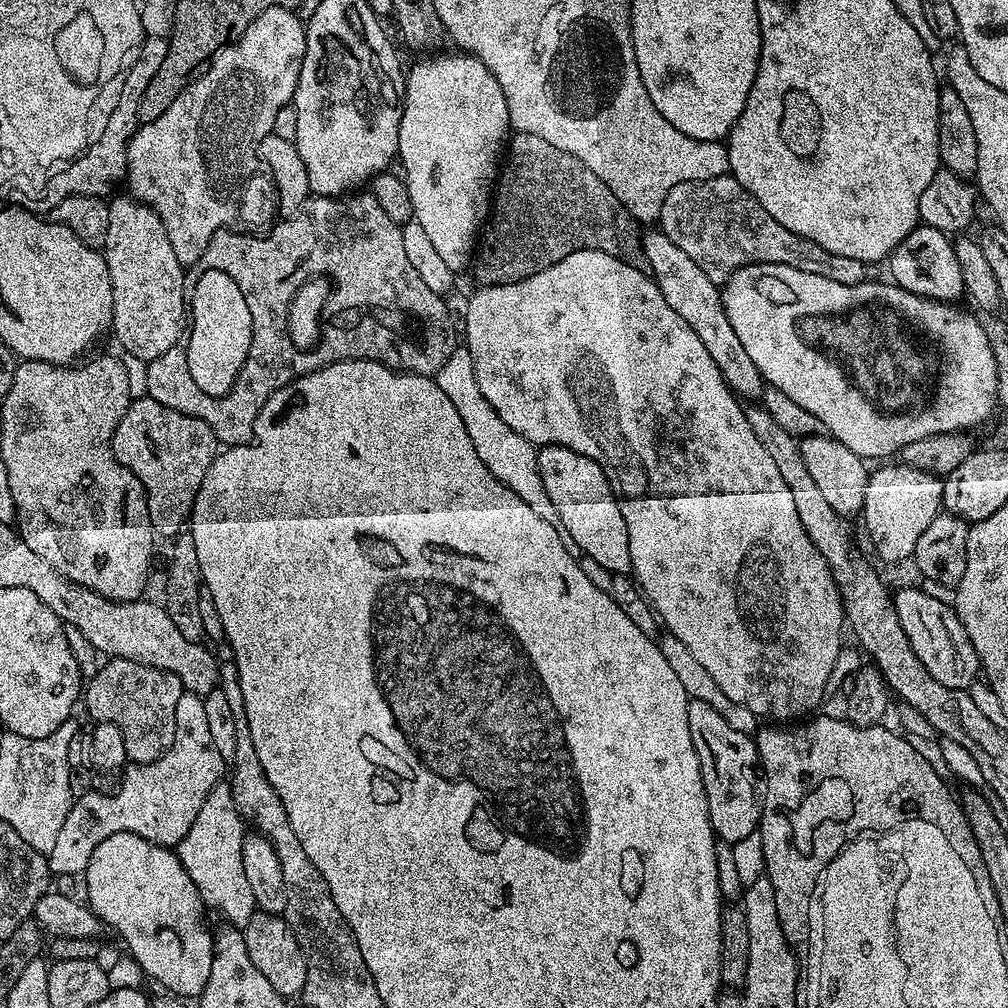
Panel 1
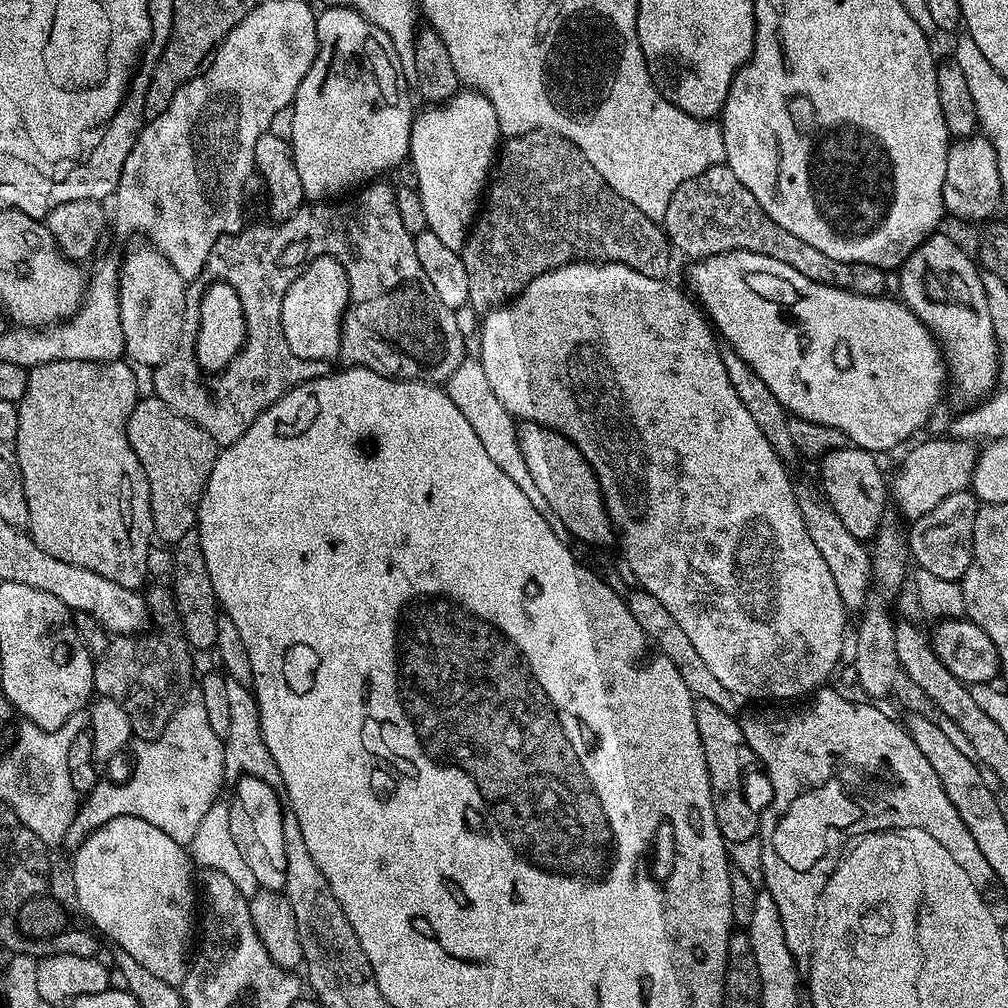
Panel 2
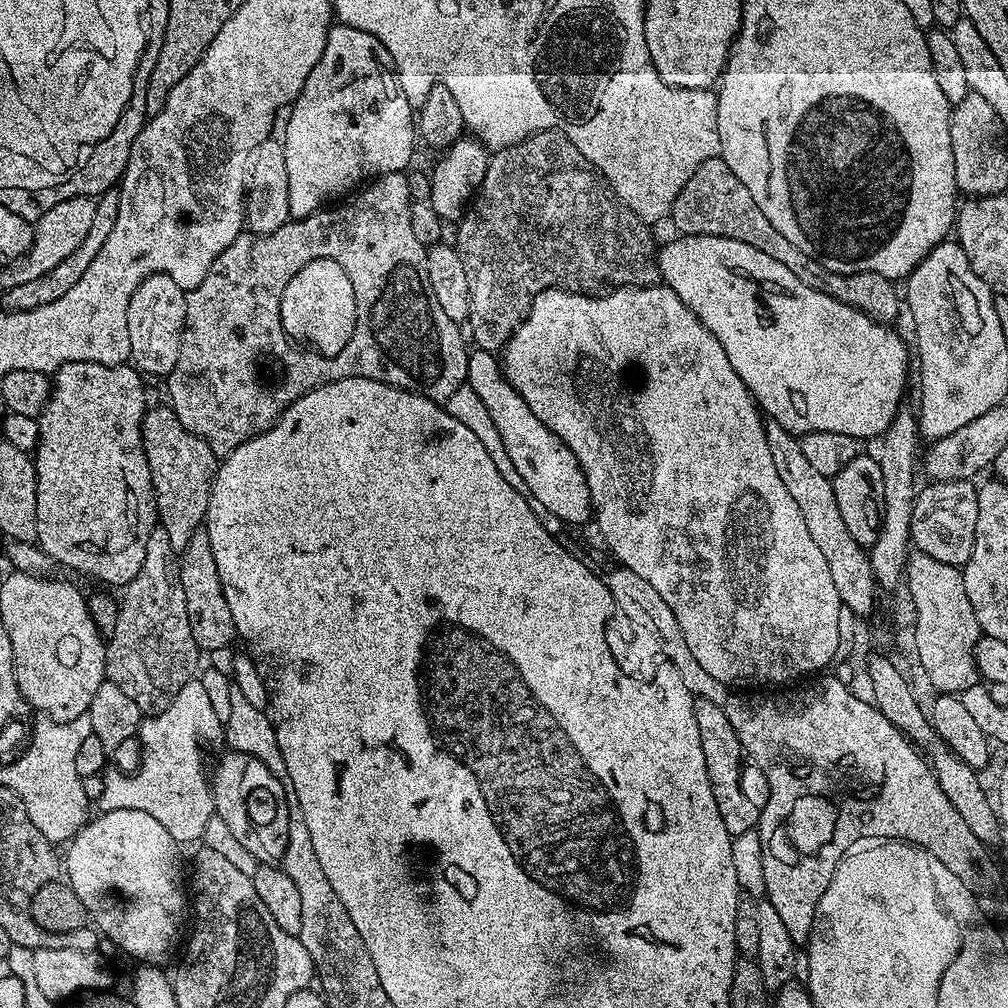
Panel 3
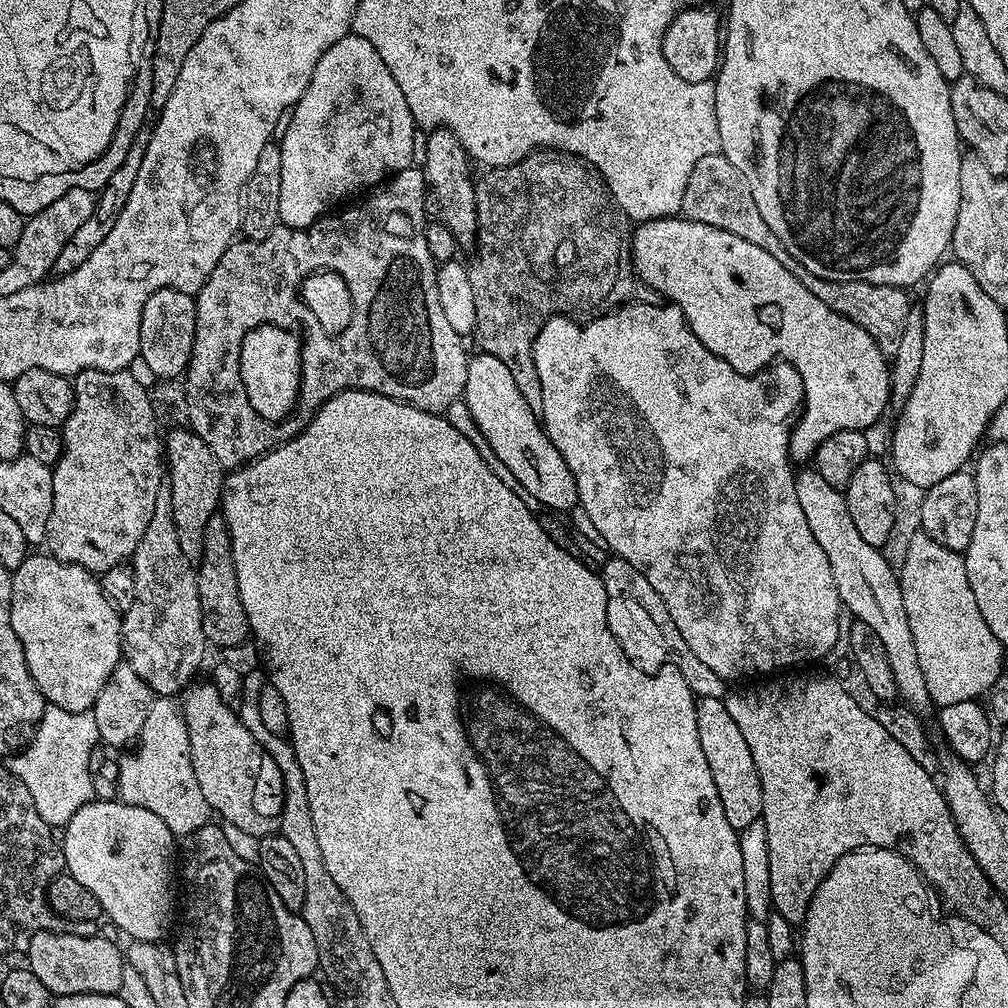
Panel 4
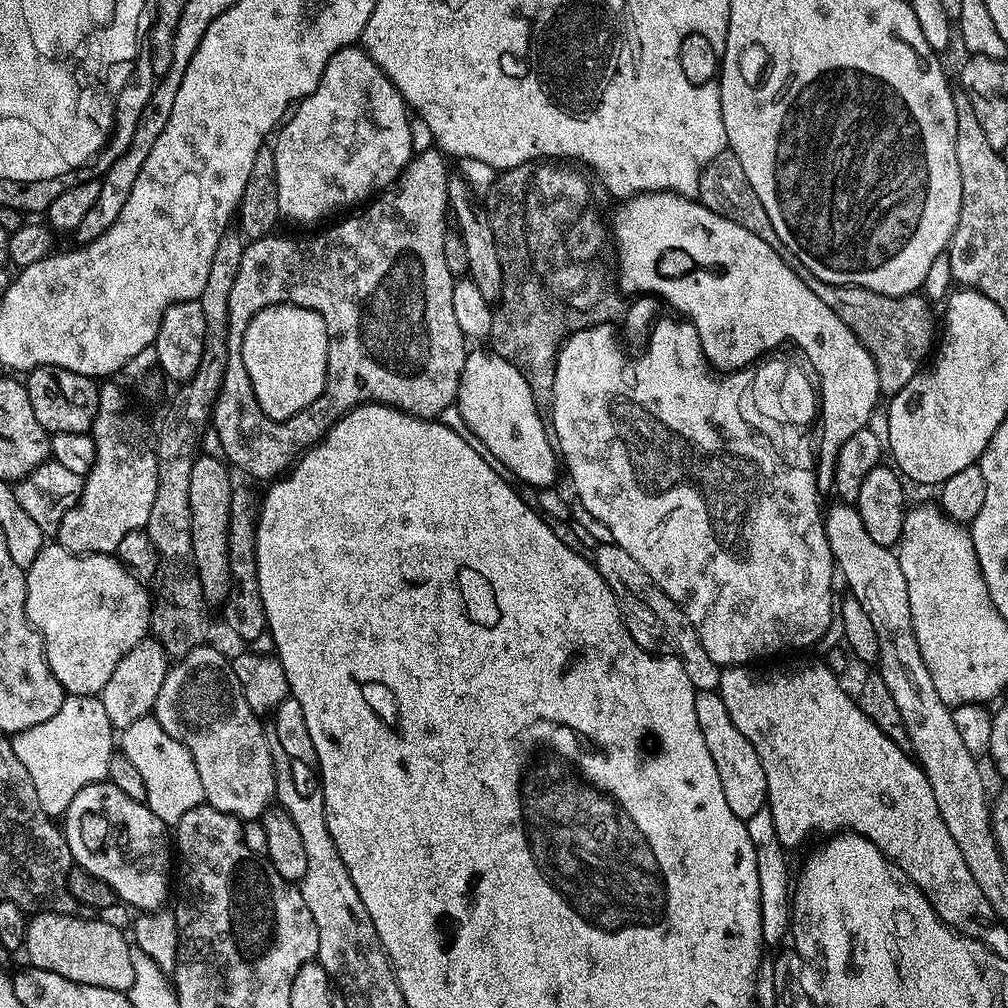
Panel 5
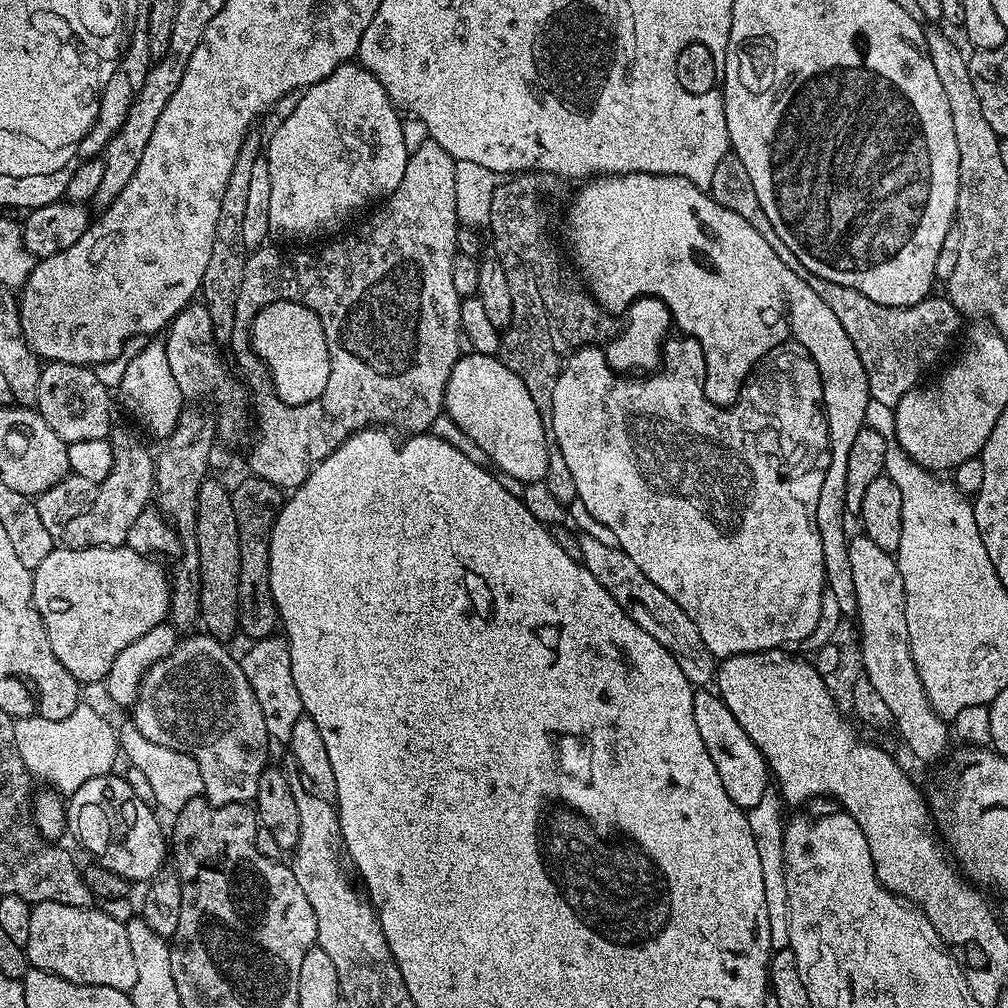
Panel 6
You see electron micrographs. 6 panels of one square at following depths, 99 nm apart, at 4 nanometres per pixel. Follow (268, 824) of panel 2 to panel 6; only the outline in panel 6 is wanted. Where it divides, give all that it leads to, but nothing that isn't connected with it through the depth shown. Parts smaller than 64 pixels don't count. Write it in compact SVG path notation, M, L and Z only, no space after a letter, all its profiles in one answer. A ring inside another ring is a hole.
M199 634L179 641L176 649L162 658L142 678L140 697L130 712L131 723L150 742L158 746L170 746L185 752L198 762L198 774L204 783L203 795L210 804L248 804L258 794L258 778L269 767L268 744L262 709L254 696L250 682L243 673L240 660L227 652L225 645L213 636Z

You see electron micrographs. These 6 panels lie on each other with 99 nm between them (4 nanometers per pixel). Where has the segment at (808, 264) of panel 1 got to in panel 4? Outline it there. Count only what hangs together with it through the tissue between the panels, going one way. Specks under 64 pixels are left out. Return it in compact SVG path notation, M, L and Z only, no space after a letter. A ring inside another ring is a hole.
M723 152L706 154L706 158L701 158L694 165L694 170L690 170L690 182L686 182L686 194L682 194L680 212L685 220L706 222L710 226L718 226L718 230L730 230L730 234L738 234L738 238L746 238L746 242L762 246L762 250L766 250L766 254L774 254L774 258L778 258L778 262L782 262L782 266L786 266L786 270L790 270L790 274L794 274L794 278L798 278L798 282L802 282L806 290L822 298L822 302L826 302L830 310L850 318L850 322L858 322L858 326L862 326L862 330L866 330L866 334L870 334L870 338L878 342L885 356L892 358L895 355L910 309L909 293L894 286L861 280L827 280L818 278L818 274L810 274L810 270L806 270L806 266L802 266L802 262L798 262L798 258L794 258L794 254L786 250L778 234L774 234L774 230L770 230L769 224L762 219L758 202L754 202L754 194L750 194L750 186L742 170L738 170L738 166L734 166L734 162L730 162L730 158L726 158Z

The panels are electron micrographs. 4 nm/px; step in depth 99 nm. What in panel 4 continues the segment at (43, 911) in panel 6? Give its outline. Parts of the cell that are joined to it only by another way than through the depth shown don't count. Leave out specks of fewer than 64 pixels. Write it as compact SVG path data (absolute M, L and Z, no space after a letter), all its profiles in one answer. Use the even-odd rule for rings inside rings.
M34 932L28 939L28 960L26 967L46 986L53 996L74 994L102 994L115 996L122 986L122 968L126 963L119 948L103 934L79 936L69 932Z

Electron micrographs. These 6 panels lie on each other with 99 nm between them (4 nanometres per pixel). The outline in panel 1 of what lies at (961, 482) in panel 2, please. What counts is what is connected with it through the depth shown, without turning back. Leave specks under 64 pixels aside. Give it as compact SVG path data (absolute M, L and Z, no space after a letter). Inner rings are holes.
M905 464L895 466L896 468L880 468L871 473L866 486L866 502L862 519L876 552L888 564L896 564L899 560L915 557L918 538L922 538L922 530L934 522L934 518L941 515L944 502L944 482L937 478L932 472L923 472L917 468L911 468Z

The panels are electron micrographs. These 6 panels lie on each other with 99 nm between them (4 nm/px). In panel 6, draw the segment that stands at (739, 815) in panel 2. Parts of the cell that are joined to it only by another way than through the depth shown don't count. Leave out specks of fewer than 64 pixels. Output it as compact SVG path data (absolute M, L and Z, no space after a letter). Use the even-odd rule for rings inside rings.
M693 691L692 701L694 723L698 726L698 734L702 734L706 754L710 754L714 766L718 766L718 778L722 778L722 786L726 786L726 794L730 794L730 802L745 810L758 806L762 794L770 786L770 773L764 755L758 750L758 746L754 746L746 730L738 726L738 718L730 714L730 706L726 706L726 702L715 691Z

